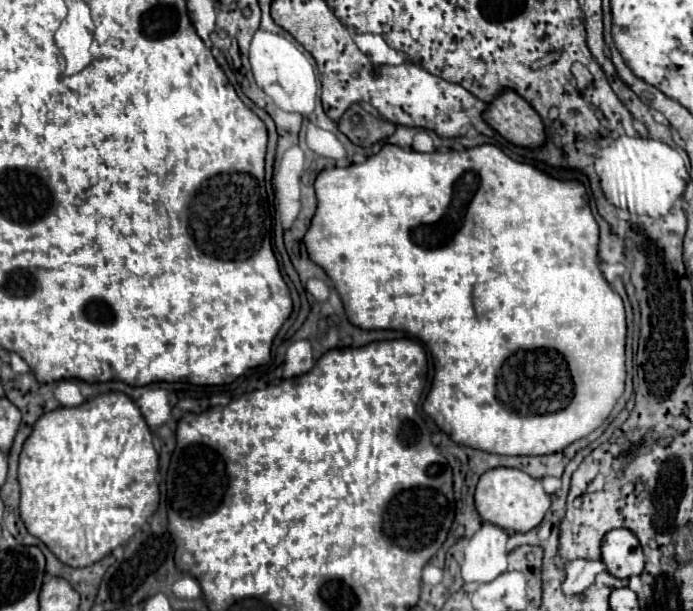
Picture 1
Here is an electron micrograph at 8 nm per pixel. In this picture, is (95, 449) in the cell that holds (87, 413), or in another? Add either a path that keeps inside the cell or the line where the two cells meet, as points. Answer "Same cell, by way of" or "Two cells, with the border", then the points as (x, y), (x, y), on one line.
Same cell, by way of (90, 431)

